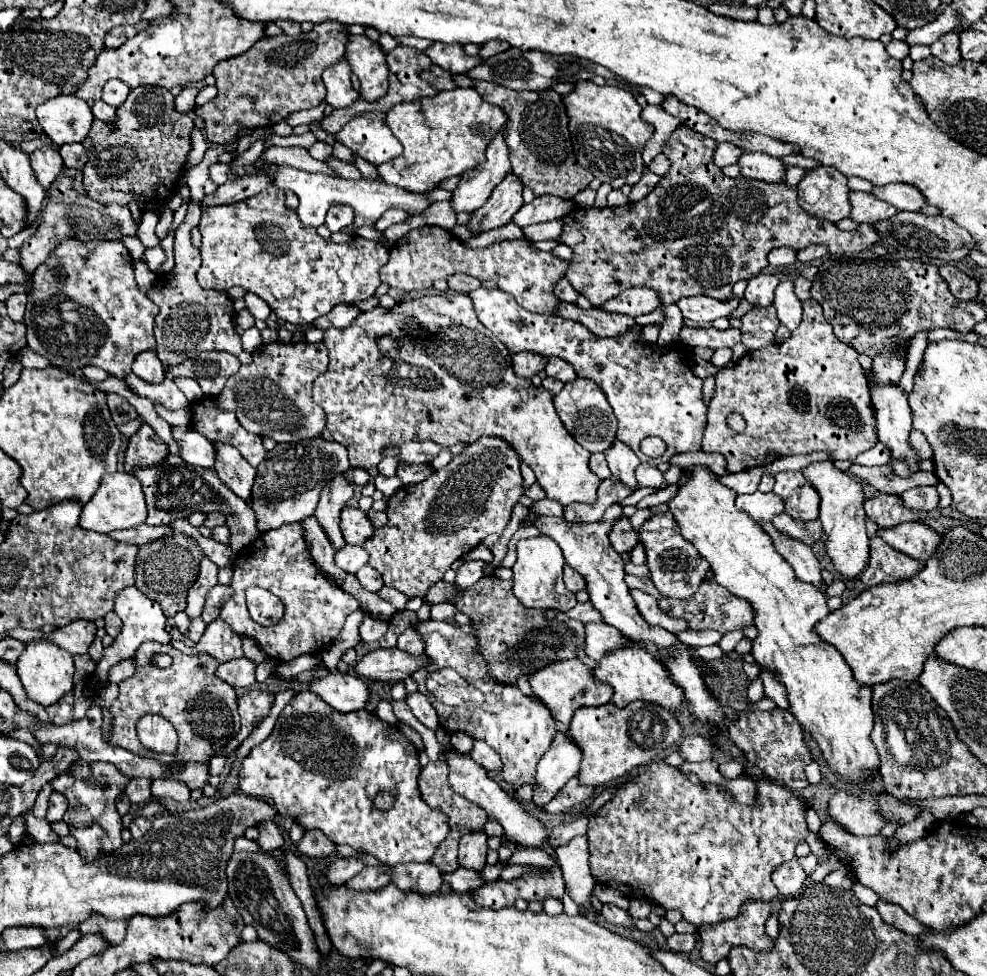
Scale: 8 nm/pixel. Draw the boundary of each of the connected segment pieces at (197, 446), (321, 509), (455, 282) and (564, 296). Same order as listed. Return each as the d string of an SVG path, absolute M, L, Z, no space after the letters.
M174 426L172 436L180 444L184 462L192 466L212 468L212 462L216 460L216 448L210 444L210 440L194 432L190 426Z
M336 476L330 482L330 486L322 490L318 508L314 512L322 530L328 534L328 540L336 550L340 550L340 546L346 544L340 532L340 510L346 506L350 498L352 498L352 484L348 484L344 476Z
M454 274L454 276L448 278L448 286L450 286L450 290L470 294L476 288L482 288L482 282L472 278L472 276L466 276L466 274Z
M562 278L562 280L558 282L558 286L556 286L556 296L558 296L562 302L576 302L578 296L580 296L580 292L576 292L576 290L572 288L572 284L570 284L566 278Z

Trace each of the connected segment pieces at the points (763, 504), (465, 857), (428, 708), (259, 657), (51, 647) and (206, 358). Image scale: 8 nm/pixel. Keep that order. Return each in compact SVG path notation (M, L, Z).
M754 492L754 494L738 496L736 506L748 512L756 522L772 522L776 514L784 512L784 504L774 492L768 492L768 494Z
M478 832L478 834L466 834L460 840L460 850L458 850L458 862L462 868L474 870L474 872L482 872L486 866L486 852L488 852L488 844L486 844L486 834Z
M414 692L414 694L408 694L408 698L406 698L406 704L410 706L410 710L412 710L412 714L424 724L424 726L428 726L430 730L438 730L438 714L436 714L436 710L432 708L432 704L428 702L428 698L426 698L426 694L422 694L422 692Z
M244 636L242 642L244 642L244 656L246 656L246 658L254 660L256 664L260 664L262 660L266 660L266 654L260 650L260 646L258 646L258 642L256 642L254 638Z
M38 640L38 642L28 642L26 650L22 652L22 656L16 662L18 668L18 676L22 680L22 686L28 694L28 698L32 698L32 702L48 708L52 704L56 704L60 698L64 698L64 694L68 694L74 688L74 660L72 654L62 650L60 646L48 642L48 640Z
M204 352L198 354L198 358L186 360L180 366L174 366L168 370L168 378L178 376L190 376L194 378L206 396L218 396L224 388L224 382L240 370L240 360L232 354L222 352Z

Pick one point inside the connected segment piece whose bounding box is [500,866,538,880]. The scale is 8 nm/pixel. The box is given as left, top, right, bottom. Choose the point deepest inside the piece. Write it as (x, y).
(510, 872)

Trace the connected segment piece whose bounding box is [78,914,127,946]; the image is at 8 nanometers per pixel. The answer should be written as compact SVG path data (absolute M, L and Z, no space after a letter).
M92 914L92 918L84 920L80 923L80 932L82 934L90 934L90 932L98 932L102 934L112 946L120 944L124 940L126 934L127 921L126 920L109 920L104 918L102 914Z

